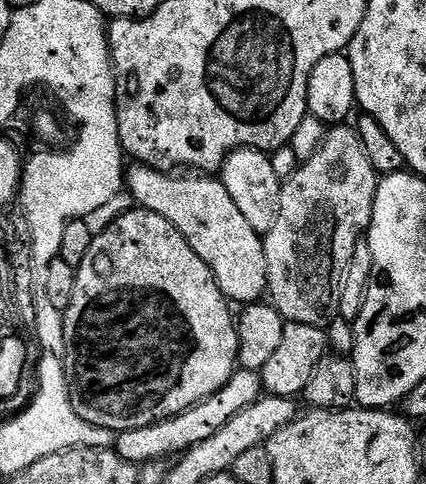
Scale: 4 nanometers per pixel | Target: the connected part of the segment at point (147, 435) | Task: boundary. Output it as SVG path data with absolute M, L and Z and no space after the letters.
M238 368L234 370L229 383L223 388L219 388L219 392L215 392L207 400L187 408L181 414L176 414L173 418L168 418L162 422L147 424L147 428L131 428L130 430L120 431L115 438L116 452L119 456L123 456L125 462L134 464L165 460L168 459L168 454L173 454L172 456L180 455L182 452L191 449L195 444L203 444L203 440L211 440L211 436L215 436L215 432L219 432L219 428L223 428L223 424L227 424L227 420L231 420L231 416L243 412L243 408L255 404L262 396L263 387L261 385L260 373L256 370L242 370Z

